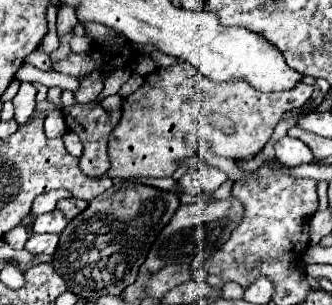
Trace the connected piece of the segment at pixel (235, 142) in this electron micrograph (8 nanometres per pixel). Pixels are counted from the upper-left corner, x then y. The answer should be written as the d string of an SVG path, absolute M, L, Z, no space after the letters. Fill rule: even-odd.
M179 62L179 64L167 66L167 68L157 68L153 74L145 76L145 82L137 92L133 92L121 100L121 120L115 126L115 130L109 134L111 168L107 174L109 174L109 178L173 176L173 172L179 168L179 164L185 158L195 156L199 152L199 148L203 148L201 140L207 140L209 150L217 156L225 156L231 160L245 160L249 156L255 156L257 152L263 150L263 146L271 138L275 126L283 118L283 112L301 108L309 100L311 92L313 92L313 86L307 86L303 82L299 82L297 86L293 86L291 90L285 90L285 92L259 92L245 80L215 84L209 78L205 78L203 74L199 74L199 70L187 62ZM213 114L221 114L221 116L229 118L231 126L233 126L233 134L225 134L219 128L215 128L213 122L207 120Z

